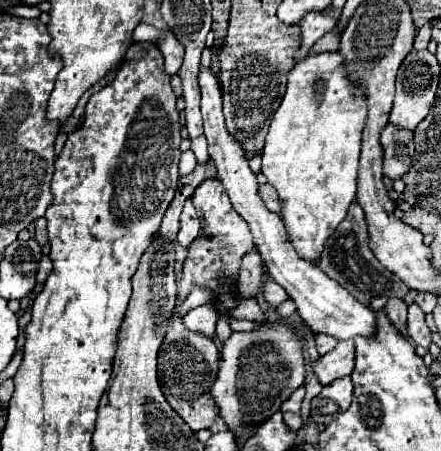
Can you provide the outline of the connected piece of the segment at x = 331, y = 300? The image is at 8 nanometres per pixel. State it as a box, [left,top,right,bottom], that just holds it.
[199,68,375,340]

